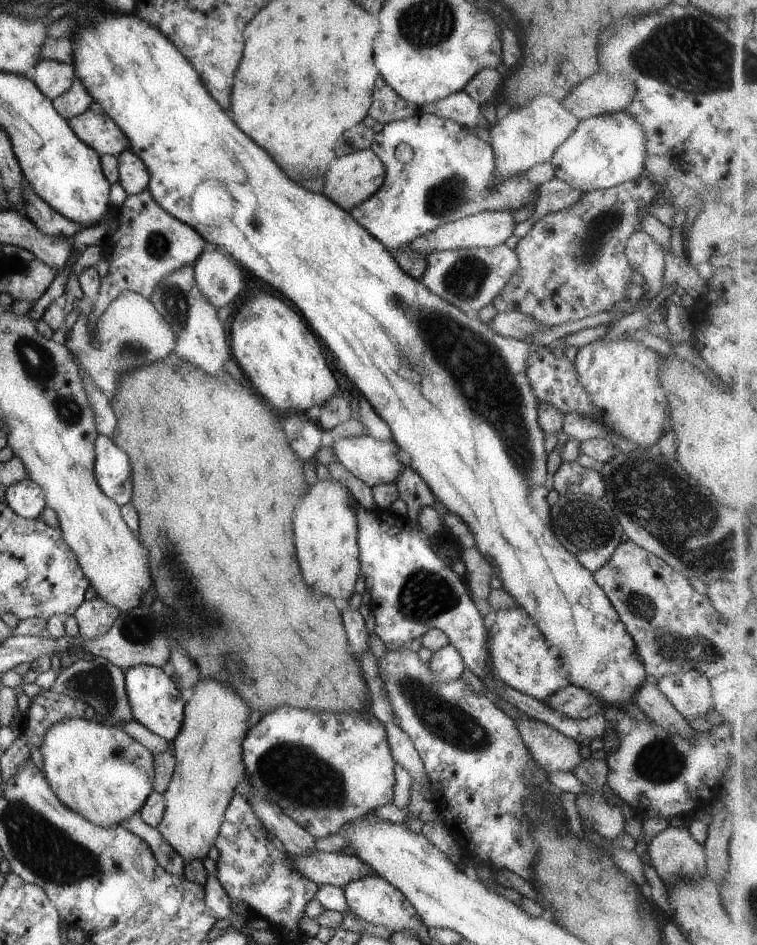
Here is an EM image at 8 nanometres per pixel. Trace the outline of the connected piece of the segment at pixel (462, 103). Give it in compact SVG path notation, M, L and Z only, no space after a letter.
M463 90L450 94L446 98L420 106L419 112L432 113L443 119L456 121L460 126L472 129L484 126L489 130L490 124L480 112L481 106Z

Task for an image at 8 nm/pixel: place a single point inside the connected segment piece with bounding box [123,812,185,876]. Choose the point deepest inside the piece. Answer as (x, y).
(167, 857)

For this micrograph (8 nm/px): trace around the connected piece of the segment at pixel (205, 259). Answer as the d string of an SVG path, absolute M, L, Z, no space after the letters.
M209 245L192 265L197 287L213 307L222 308L244 296L246 270L222 250Z

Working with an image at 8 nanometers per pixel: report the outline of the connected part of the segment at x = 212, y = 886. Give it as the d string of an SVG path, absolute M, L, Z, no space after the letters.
M208 875L204 887L204 900L208 910L217 918L229 918L232 922L231 927L236 929L240 927L251 927L250 918L245 918L240 914L234 914L230 907L231 898L220 884L217 875Z

